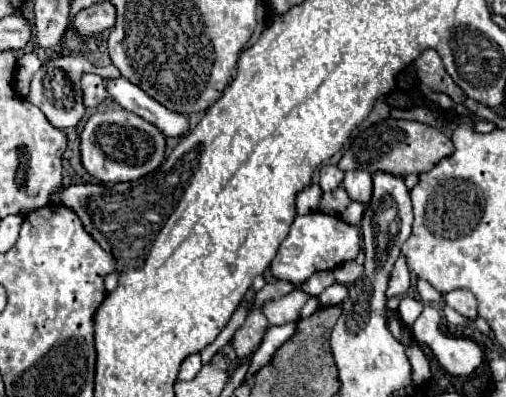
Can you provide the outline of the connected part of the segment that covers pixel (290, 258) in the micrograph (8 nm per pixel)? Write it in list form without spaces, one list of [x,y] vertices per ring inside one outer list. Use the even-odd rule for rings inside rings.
[[[321,211],[303,215],[303,217],[295,217],[287,239],[281,243],[277,255],[271,263],[271,273],[273,273],[273,277],[289,281],[295,287],[299,287],[317,271],[335,269],[337,265],[341,265],[345,261],[353,261],[357,257],[357,253],[361,251],[359,243],[361,243],[361,235],[357,233],[357,227],[347,225],[341,217],[327,215]]]

